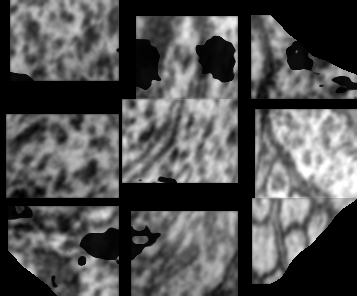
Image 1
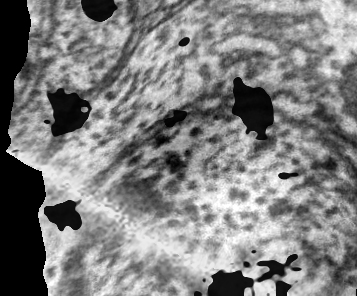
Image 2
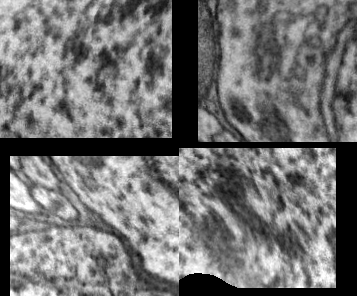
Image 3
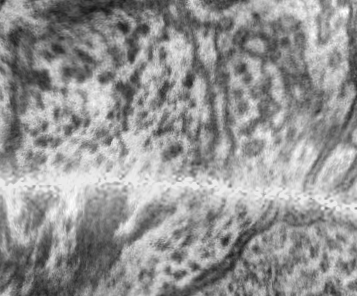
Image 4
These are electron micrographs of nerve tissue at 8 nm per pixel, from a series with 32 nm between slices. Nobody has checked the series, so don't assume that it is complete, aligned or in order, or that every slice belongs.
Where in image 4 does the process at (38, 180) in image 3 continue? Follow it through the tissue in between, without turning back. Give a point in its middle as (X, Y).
(340, 160)

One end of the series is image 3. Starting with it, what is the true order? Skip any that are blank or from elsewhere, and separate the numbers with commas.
3, 1, 2, 4

